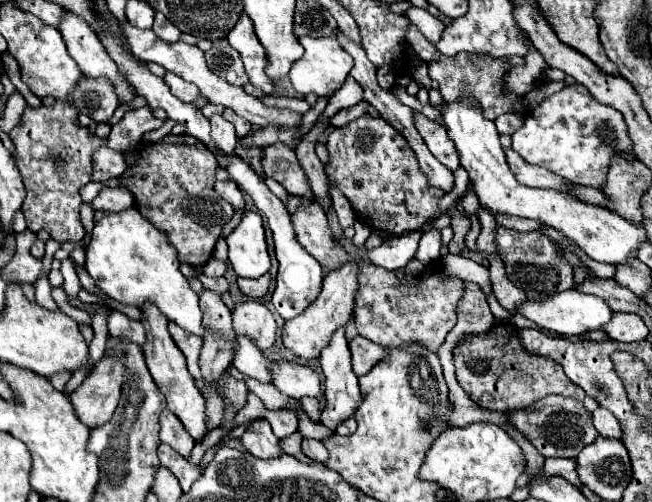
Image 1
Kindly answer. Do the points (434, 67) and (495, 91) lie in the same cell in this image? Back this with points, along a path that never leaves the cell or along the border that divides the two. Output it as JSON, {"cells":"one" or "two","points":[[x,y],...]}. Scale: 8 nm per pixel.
{"cells":"one","points":[[479,73]]}

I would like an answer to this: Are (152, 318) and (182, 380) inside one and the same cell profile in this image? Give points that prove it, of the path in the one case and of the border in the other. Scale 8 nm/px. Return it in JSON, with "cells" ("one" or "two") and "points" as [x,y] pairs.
{"cells":"one","points":[[167,345]]}

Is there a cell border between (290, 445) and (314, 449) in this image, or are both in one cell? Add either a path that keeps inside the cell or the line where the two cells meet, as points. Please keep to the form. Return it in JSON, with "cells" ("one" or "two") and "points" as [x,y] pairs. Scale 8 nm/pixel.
{"cells":"two","points":[[304,439],[302,443],[303,454],[316,461],[316,463]]}

